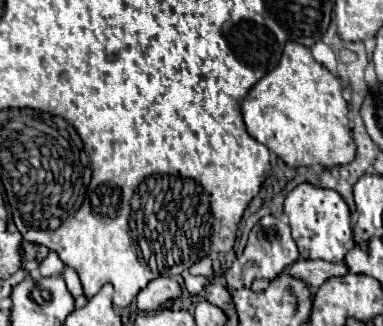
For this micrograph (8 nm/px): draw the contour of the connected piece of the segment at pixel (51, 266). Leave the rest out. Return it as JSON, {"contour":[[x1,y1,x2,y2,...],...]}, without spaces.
{"contour":[[49,252,49,256,39,264,41,276,53,276,53,274,59,274,63,268,65,268,65,266,61,264,61,260,59,260,53,252]]}

